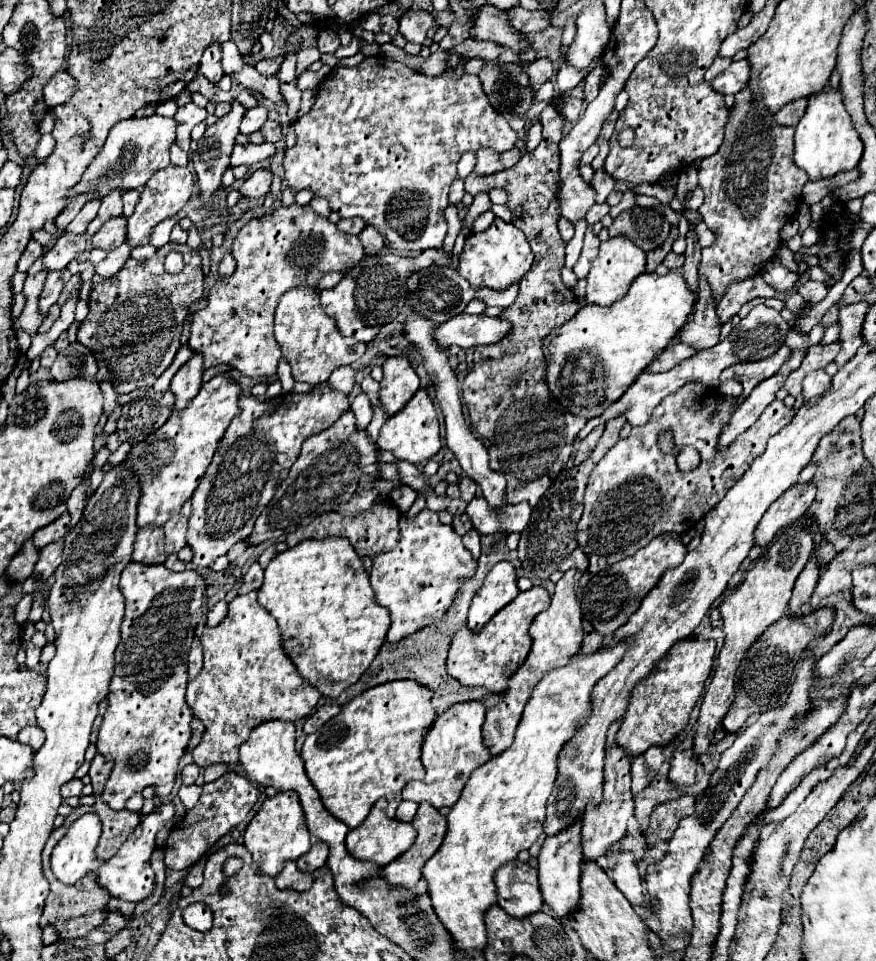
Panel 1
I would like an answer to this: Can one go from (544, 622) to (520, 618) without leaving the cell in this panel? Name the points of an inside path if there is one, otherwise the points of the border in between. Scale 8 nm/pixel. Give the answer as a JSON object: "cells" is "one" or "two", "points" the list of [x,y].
{"cells":"two","points":[[515,673],[520,669],[520,666],[524,665],[528,654],[531,653],[533,640],[529,633],[530,626],[540,612],[550,607],[551,596]]}

